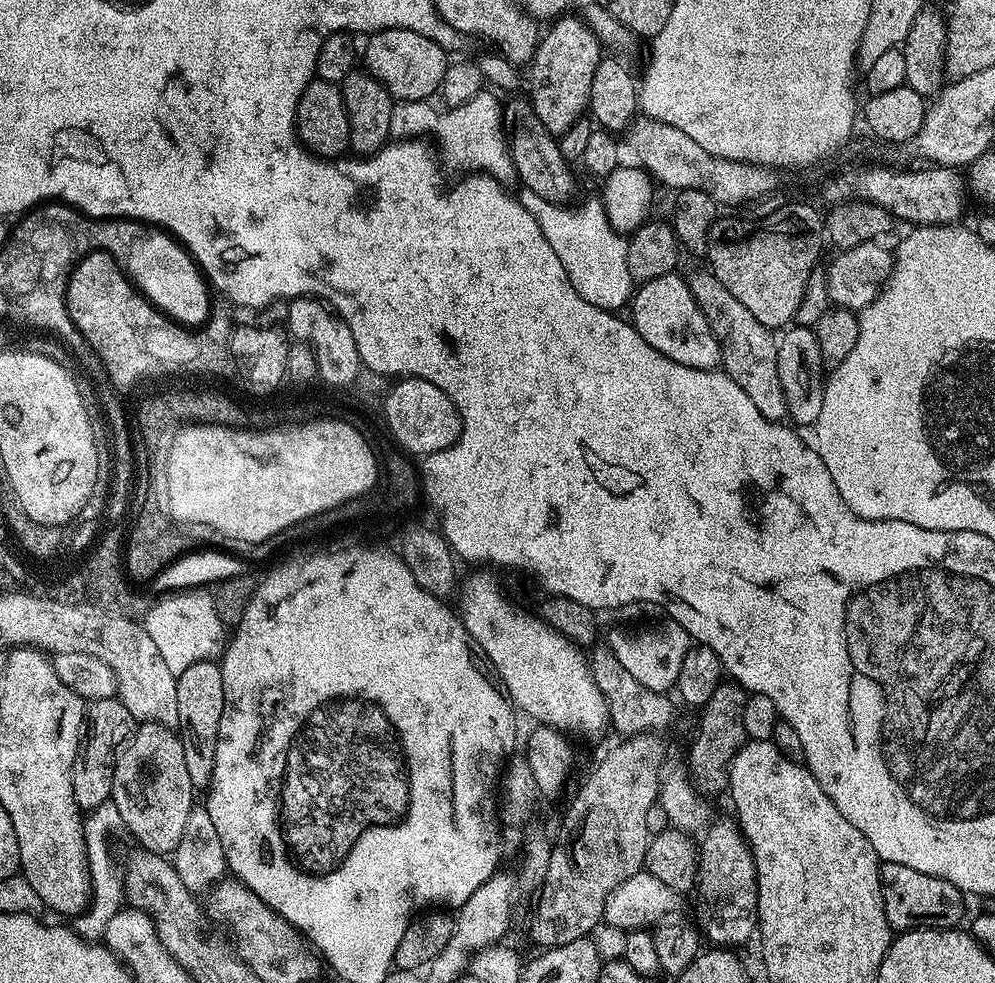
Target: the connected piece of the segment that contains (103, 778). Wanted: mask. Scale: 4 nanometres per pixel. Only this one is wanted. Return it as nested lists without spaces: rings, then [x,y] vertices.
[[[118,698],[87,701],[86,735],[83,737],[80,751],[76,754],[76,761],[72,764],[74,802],[78,802],[81,810],[91,810],[111,801],[116,757],[131,740],[137,727],[138,722]]]

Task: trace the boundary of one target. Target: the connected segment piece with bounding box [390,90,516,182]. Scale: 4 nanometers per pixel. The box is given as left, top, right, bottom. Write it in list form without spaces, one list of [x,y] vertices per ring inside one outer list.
[[[495,91],[479,92],[470,102],[457,108],[445,107],[444,112],[431,108],[428,100],[406,100],[392,105],[390,130],[396,138],[416,138],[419,132],[429,132],[440,143],[439,155],[452,168],[461,168],[464,174],[487,174],[501,182],[516,176],[512,164],[512,150],[506,135],[506,112]]]

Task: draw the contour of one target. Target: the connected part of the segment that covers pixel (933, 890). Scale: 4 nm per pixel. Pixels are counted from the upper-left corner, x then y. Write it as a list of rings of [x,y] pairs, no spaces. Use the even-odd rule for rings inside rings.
[[[898,862],[881,863],[880,885],[888,924],[897,933],[910,928],[954,928],[964,916],[965,893],[942,878],[934,878],[934,874],[922,874],[922,870]]]

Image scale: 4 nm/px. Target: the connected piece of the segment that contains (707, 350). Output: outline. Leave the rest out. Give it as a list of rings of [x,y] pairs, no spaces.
[[[671,272],[662,278],[648,280],[635,289],[630,301],[630,323],[654,350],[666,354],[674,362],[691,368],[715,369],[720,364],[720,346],[710,330],[687,279]]]

